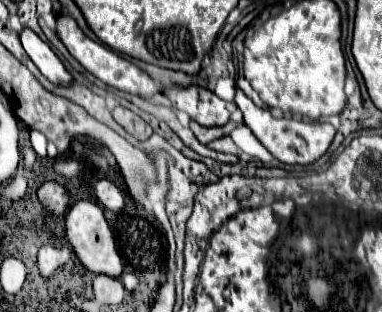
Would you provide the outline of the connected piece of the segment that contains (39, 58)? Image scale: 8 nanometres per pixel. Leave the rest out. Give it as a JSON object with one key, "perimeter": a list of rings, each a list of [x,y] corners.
{"perimeter":[[[23,28],[19,34],[19,40],[27,52],[27,56],[33,60],[33,64],[39,68],[39,72],[49,78],[57,86],[67,86],[73,78],[57,58],[57,54],[31,30]]]}

